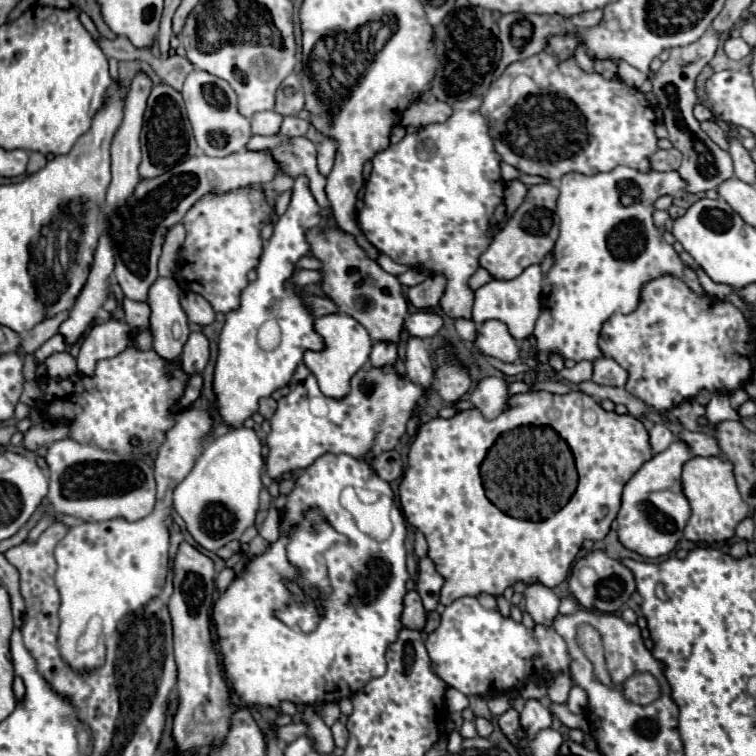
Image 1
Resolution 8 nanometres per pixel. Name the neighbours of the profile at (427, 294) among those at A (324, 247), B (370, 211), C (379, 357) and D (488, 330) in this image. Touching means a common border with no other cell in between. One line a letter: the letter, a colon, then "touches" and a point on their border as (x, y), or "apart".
A: touches (406, 297)
B: touches (446, 284)
C: apart
D: apart

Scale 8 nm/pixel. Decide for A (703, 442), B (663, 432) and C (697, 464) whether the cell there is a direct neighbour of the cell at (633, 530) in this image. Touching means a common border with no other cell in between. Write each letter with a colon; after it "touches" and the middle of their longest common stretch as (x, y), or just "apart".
A: touches (686, 444)
B: touches (666, 447)
C: touches (684, 494)

